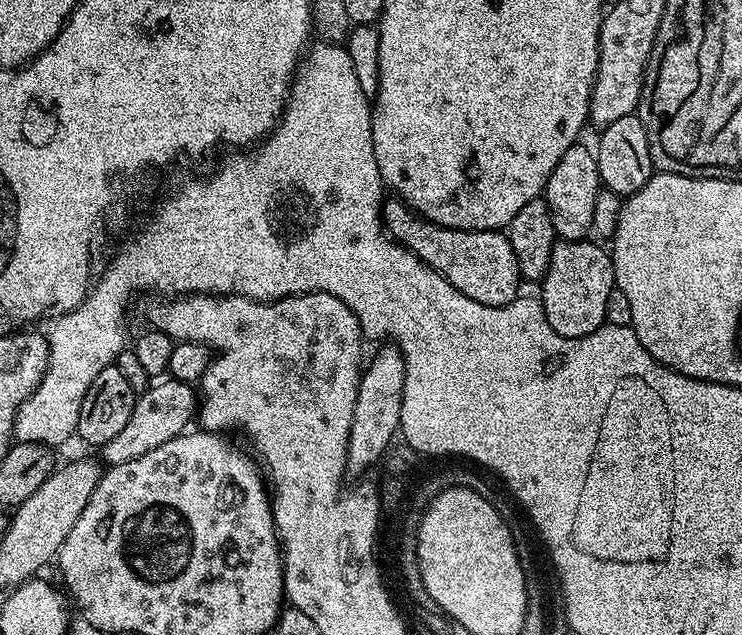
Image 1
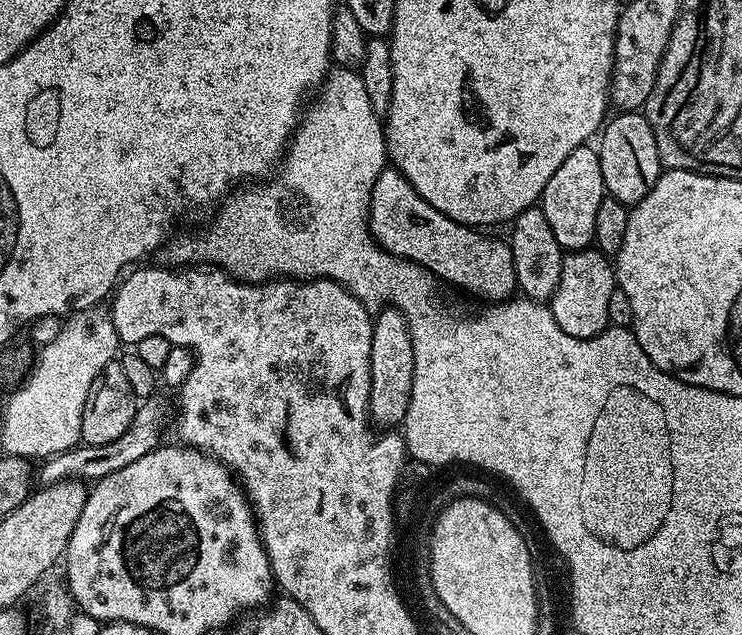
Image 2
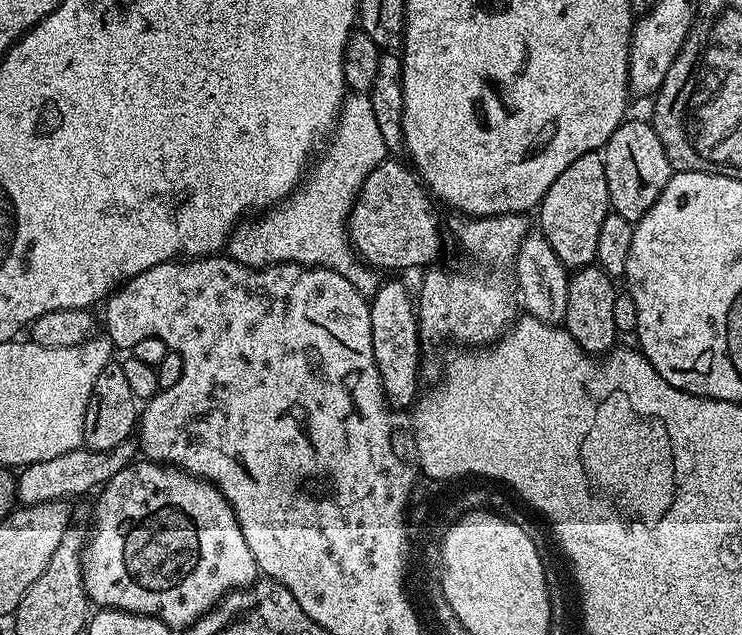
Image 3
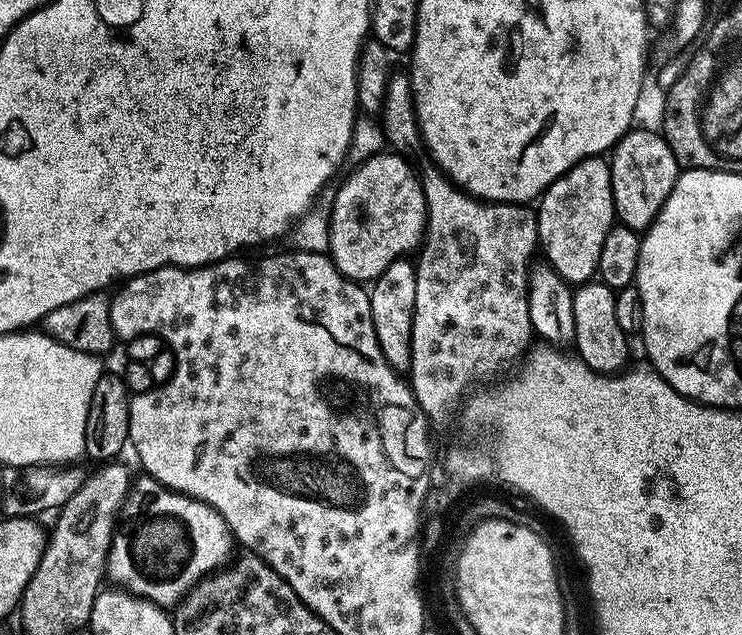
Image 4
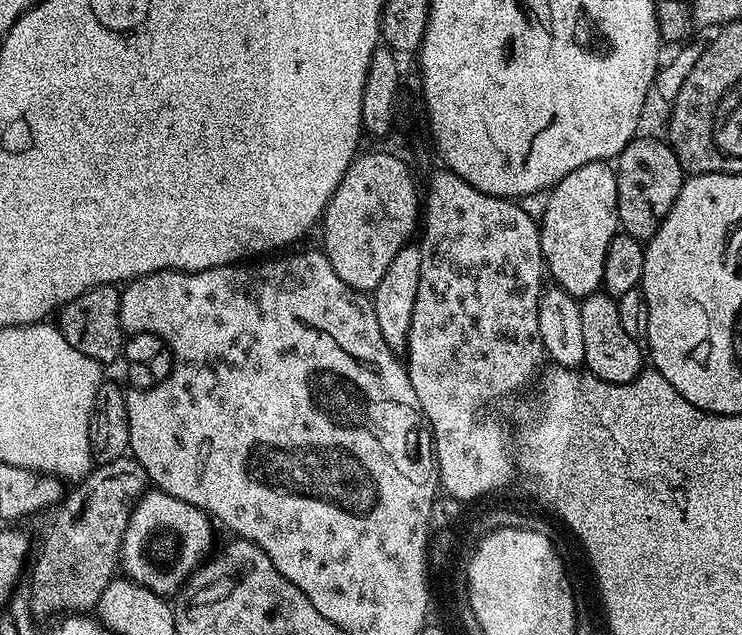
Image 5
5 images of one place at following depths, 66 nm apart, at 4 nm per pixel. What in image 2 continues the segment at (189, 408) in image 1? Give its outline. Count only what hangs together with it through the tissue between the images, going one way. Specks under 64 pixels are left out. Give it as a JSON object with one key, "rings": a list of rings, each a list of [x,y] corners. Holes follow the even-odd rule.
{"rings":[[[157,394],[148,397],[147,400],[139,401],[136,405],[134,422],[126,430],[126,434],[121,434],[119,438],[114,438],[114,442],[106,442],[102,446],[81,443],[72,448],[69,452],[59,452],[56,456],[47,457],[39,465],[38,480],[41,485],[62,482],[63,480],[83,480],[85,482],[95,482],[114,474],[114,470],[122,470],[122,466],[130,466],[138,458],[142,458],[150,450],[154,450],[160,443],[160,431],[164,428],[164,423],[169,423],[168,404]]]}

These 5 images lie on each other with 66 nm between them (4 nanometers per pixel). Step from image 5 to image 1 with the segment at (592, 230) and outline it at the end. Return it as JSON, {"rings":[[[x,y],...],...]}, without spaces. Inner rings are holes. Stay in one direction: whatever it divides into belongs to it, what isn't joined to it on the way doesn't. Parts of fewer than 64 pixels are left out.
{"rings":[[[584,142],[572,144],[570,150],[566,150],[562,158],[558,158],[558,166],[554,166],[542,193],[559,239],[582,240],[591,233],[594,202],[598,199],[601,187],[595,151],[589,145],[587,148]]]}

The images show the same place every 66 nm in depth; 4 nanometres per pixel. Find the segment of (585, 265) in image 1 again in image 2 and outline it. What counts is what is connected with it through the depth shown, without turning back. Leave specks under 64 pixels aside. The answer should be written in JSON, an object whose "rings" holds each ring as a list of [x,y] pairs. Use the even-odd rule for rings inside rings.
{"rings":[[[595,247],[583,248],[580,252],[570,252],[562,262],[562,278],[558,290],[554,290],[550,307],[554,322],[570,334],[570,338],[589,340],[609,327],[610,294],[618,290],[616,270],[613,261]]]}

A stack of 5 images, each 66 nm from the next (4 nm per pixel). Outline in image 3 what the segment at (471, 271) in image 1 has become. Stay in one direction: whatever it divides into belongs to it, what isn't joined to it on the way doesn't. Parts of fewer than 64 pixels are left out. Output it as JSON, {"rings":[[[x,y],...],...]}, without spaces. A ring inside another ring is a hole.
{"rings":[[[385,158],[368,175],[366,182],[362,182],[352,211],[348,213],[348,238],[357,257],[377,270],[423,269],[431,265],[440,252],[442,220],[440,224],[437,205],[419,175],[407,163],[399,164],[392,159]]]}

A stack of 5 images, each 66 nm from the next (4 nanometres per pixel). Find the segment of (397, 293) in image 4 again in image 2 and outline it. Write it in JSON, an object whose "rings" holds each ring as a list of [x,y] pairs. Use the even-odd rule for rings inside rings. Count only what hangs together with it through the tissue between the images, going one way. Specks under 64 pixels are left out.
{"rings":[[[394,307],[379,309],[372,321],[370,342],[370,402],[371,423],[380,430],[396,430],[410,410],[410,390],[414,390],[414,346],[404,315]]]}

